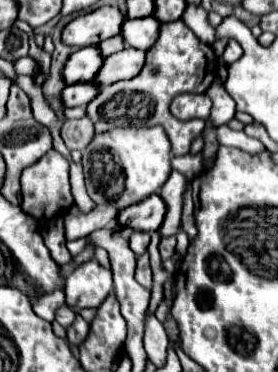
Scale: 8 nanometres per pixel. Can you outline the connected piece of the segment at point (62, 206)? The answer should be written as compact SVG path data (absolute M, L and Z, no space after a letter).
M47 152L39 162L25 168L21 174L21 188L23 188L23 212L37 220L53 218L55 214L67 212L75 204L71 186L69 186L69 160L63 158L59 152Z

